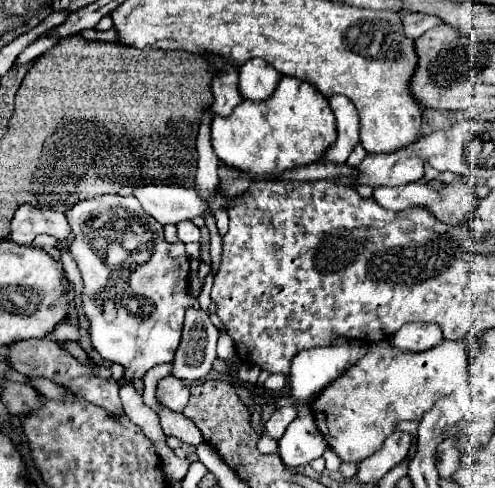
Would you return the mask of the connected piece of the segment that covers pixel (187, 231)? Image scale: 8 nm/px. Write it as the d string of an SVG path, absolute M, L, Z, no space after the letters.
M180 221L176 227L178 227L178 237L182 243L200 241L200 229L192 221Z

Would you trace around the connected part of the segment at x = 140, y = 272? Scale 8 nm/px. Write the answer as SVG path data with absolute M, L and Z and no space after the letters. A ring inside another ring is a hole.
M100 195L94 199L86 199L82 203L76 203L72 209L66 211L66 219L70 223L72 229L72 241L68 239L68 251L74 257L84 287L82 287L82 309L84 309L84 317L88 321L88 333L92 339L92 345L96 347L96 351L100 353L102 359L110 361L110 363L120 363L126 367L126 379L132 381L136 377L144 377L144 373L160 363L170 363L174 359L174 353L178 349L180 337L182 337L182 321L184 321L184 313L188 307L199 309L200 305L196 297L192 297L188 293L188 277L190 277L190 265L188 265L188 257L182 245L170 245L164 241L164 225L156 223L150 215L144 213L144 209L140 207L138 199L128 195L128 197L120 197L120 195ZM108 207L124 207L130 209L128 213L132 217L140 217L142 223L150 225L150 231L156 233L154 237L154 253L150 257L150 261L138 265L124 283L116 283L116 279L112 279L110 267L104 263L104 259L90 247L90 233L84 229L84 217L96 217L98 213L102 213Z

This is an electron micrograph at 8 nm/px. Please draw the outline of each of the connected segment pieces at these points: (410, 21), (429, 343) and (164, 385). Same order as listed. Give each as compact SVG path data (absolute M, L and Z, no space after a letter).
M406 11L406 17L404 17L404 31L410 33L412 39L418 39L420 35L424 35L426 31L430 31L430 29L436 27L436 25L438 25L438 17L436 17L436 15Z
M420 321L402 325L390 337L392 345L396 345L398 349L404 349L404 351L412 351L412 353L432 349L442 339L444 339L442 331L440 331L440 327L436 323L420 323Z
M168 375L158 381L156 399L172 411L184 411L190 401L190 389L184 381L176 379L174 375Z

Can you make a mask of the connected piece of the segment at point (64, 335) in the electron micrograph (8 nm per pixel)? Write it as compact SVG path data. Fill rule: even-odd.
M62 322L58 326L56 326L52 331L52 334L59 341L73 341L80 343L80 335L77 328L69 324L68 322Z

